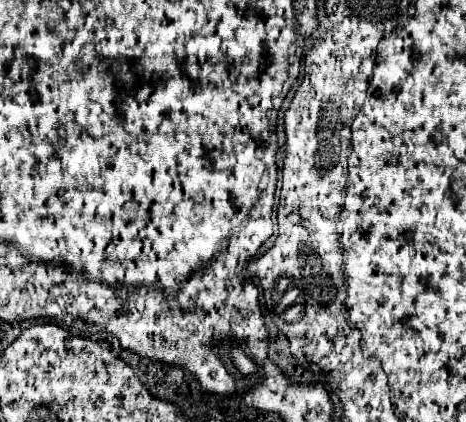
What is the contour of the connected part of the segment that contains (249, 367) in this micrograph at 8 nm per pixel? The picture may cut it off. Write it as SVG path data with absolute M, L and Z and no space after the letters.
M232 349L232 359L234 359L234 363L236 363L236 367L242 375L252 375L254 373L254 369L256 369L254 361L242 349Z

